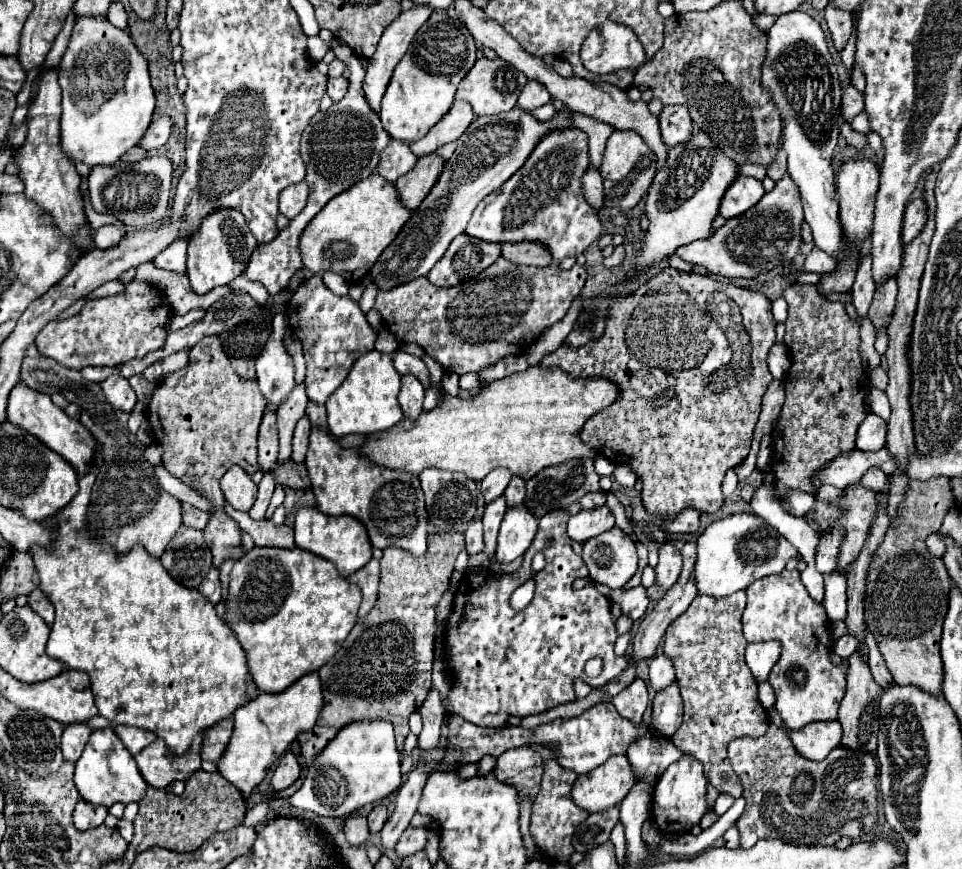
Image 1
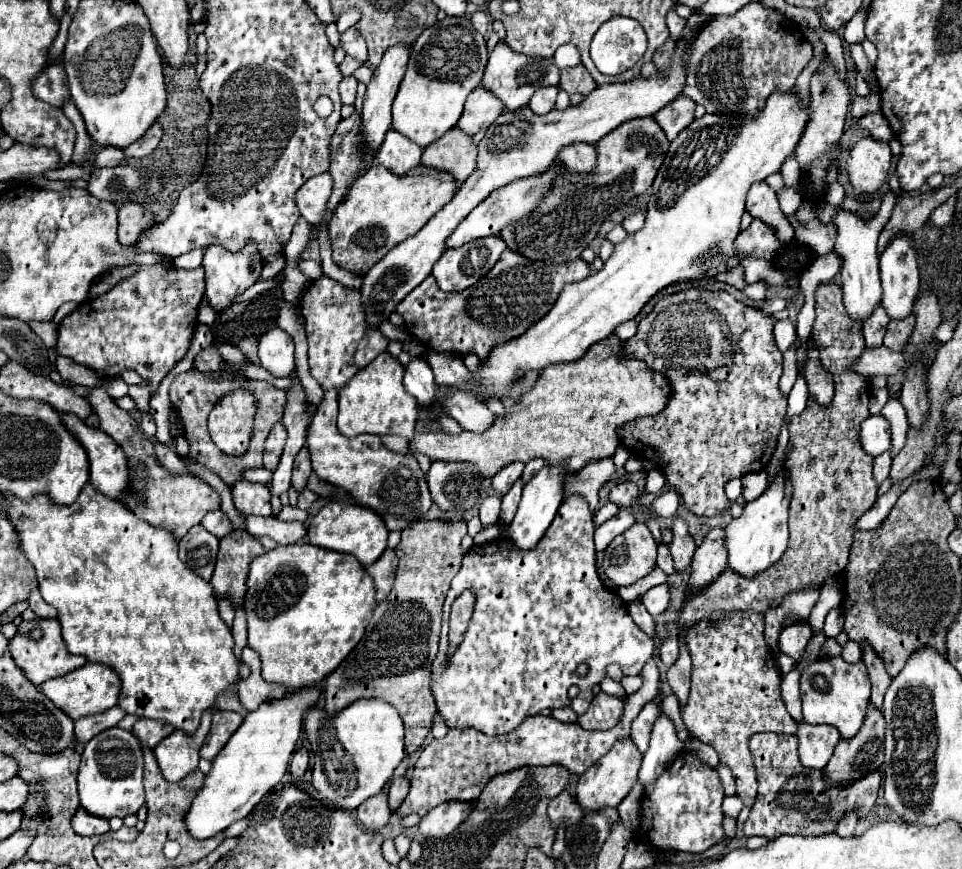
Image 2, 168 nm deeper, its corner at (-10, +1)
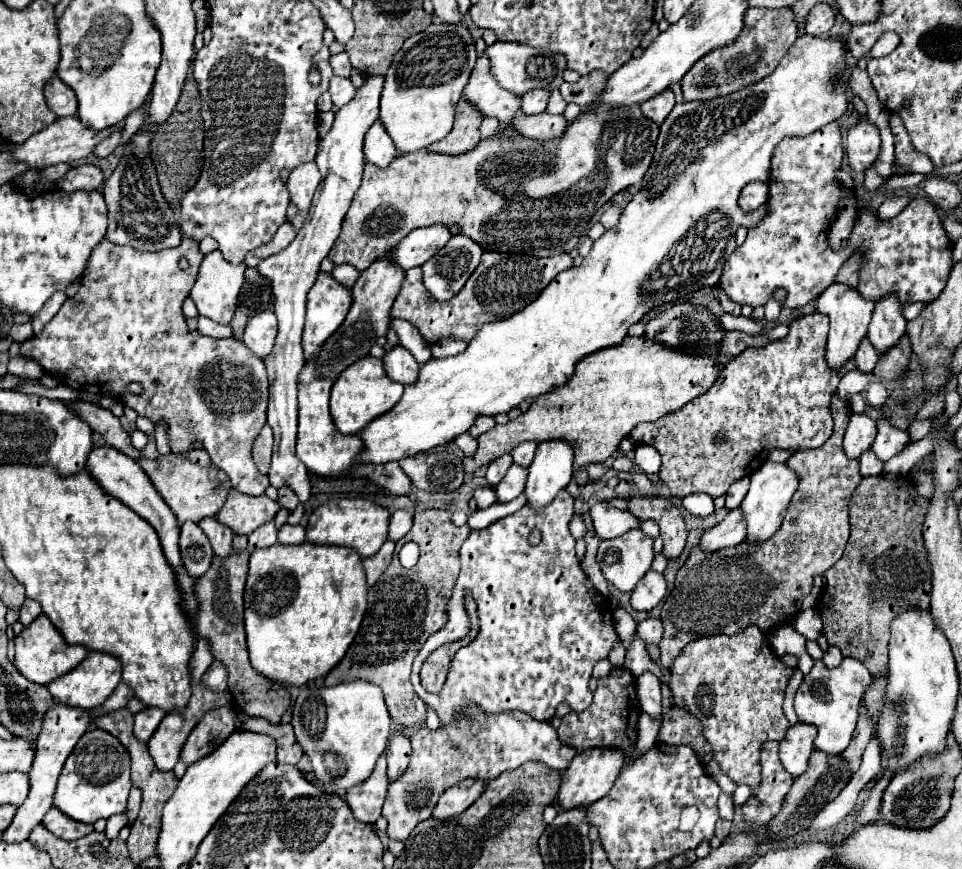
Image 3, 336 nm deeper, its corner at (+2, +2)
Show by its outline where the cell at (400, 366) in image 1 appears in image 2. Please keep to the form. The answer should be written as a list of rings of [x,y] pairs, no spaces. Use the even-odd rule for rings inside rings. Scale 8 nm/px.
[[[440,385],[438,393],[442,395],[444,409],[448,409],[448,415],[456,419],[462,429],[482,433],[494,421],[494,413],[490,413],[488,407],[472,393],[466,393],[452,385]]]

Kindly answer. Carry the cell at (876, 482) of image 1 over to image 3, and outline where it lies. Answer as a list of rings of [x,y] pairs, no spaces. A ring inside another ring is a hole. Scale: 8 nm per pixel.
[[[872,450],[864,452],[858,460],[860,460],[860,474],[862,474],[862,476],[880,476],[880,474],[882,474],[884,462],[878,460]]]

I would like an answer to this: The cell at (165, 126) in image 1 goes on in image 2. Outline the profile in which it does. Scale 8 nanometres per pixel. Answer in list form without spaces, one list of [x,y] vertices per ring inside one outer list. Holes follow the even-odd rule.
[[[154,123],[154,125],[144,133],[144,137],[140,137],[140,141],[136,141],[134,145],[130,145],[124,153],[126,153],[128,157],[146,157],[146,155],[150,155],[150,153],[158,147],[160,139],[162,139],[162,125],[160,125],[160,123]]]

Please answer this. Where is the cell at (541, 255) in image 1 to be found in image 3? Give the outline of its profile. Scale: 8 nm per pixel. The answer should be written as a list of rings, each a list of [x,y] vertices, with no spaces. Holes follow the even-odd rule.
[[[636,104],[620,108],[600,106],[590,112],[580,112],[568,122],[566,132],[550,142],[530,138],[506,140],[502,134],[494,134],[480,140],[472,150],[456,156],[420,150],[396,156],[386,168],[366,164],[362,184],[354,194],[352,206],[342,222],[342,232],[328,258],[334,264],[352,264],[362,272],[406,234],[434,224],[448,226],[452,234],[460,232],[472,238],[488,252],[518,252],[532,256],[570,252],[586,234],[584,222],[588,222],[614,194],[644,178],[652,162],[658,130],[660,128],[646,118]]]

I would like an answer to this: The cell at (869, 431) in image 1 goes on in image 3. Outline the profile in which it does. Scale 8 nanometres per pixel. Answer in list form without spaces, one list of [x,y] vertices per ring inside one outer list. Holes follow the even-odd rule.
[[[852,414],[844,436],[844,452],[850,458],[858,458],[862,452],[870,450],[874,438],[876,438],[876,422],[868,414]]]

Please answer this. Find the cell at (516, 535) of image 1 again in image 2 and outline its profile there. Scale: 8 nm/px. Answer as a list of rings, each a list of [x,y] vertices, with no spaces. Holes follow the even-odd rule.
[[[546,465],[544,469],[540,469],[540,473],[536,473],[536,477],[528,485],[524,485],[522,501],[518,505],[514,521],[508,525],[508,529],[504,533],[504,539],[510,541],[516,549],[522,549],[522,551],[534,549],[540,543],[540,539],[544,537],[544,533],[548,531],[548,527],[550,527],[550,523],[552,523],[552,519],[554,519],[554,515],[562,503],[560,481],[564,479],[564,473],[566,473],[564,467],[558,467],[558,465],[548,467]]]

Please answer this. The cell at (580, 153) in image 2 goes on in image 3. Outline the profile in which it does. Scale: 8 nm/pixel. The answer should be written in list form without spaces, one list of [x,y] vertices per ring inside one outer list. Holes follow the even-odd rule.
[[[548,112],[542,114],[518,114],[510,120],[510,126],[516,128],[522,136],[526,138],[536,138],[536,140],[554,140],[564,132],[566,128],[566,118],[564,116],[552,116]]]

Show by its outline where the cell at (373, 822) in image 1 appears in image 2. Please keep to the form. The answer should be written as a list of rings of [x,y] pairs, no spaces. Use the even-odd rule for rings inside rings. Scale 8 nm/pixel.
[[[396,777],[392,781],[392,785],[388,787],[388,807],[390,807],[392,813],[402,805],[402,801],[408,793],[408,787],[410,787],[410,783],[408,783],[406,777]]]

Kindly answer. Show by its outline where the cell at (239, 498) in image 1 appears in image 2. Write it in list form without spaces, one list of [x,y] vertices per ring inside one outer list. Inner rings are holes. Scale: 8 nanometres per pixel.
[[[242,479],[232,487],[232,497],[234,497],[234,505],[240,513],[262,515],[262,517],[272,515],[270,491],[262,483],[250,483],[250,481]]]

